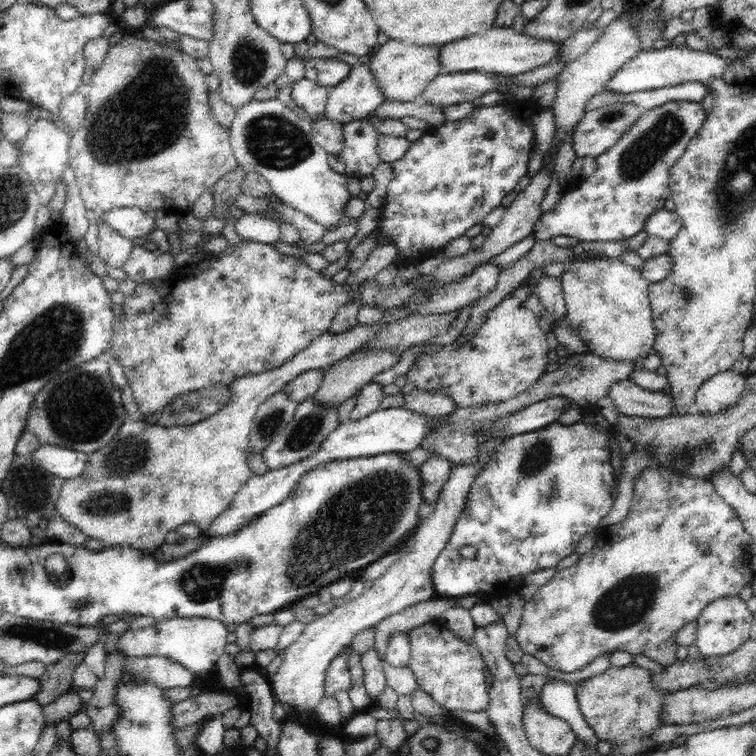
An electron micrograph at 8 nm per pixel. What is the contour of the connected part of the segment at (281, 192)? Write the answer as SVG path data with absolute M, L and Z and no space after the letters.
M278 98L250 101L235 111L229 141L239 165L264 175L275 197L328 231L344 218L343 210L351 198L348 175L330 168L329 154L316 140L312 125L310 119L300 117Z

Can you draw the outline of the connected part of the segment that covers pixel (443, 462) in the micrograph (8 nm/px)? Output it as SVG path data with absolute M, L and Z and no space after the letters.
M430 457L419 466L422 503L424 503L420 508L421 518L434 512L432 505L436 502L454 465L456 464L453 464L447 458Z

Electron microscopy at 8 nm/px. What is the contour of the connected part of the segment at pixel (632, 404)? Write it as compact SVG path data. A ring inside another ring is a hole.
M624 379L608 388L610 397L622 415L664 418L672 415L674 399L671 393L652 392Z

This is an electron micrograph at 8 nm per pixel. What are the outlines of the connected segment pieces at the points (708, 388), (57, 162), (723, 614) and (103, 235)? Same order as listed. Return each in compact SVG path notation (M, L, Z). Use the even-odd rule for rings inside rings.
M732 369L720 372L700 385L690 412L718 414L738 400L745 386L746 375L736 374Z
M54 121L35 122L29 126L25 138L18 144L19 147L19 165L25 170L30 177L34 189L40 197L42 205L48 205L58 182L62 181L63 172L69 162L69 144L71 134L62 126L57 125Z
M738 596L718 598L710 602L698 616L695 644L704 656L720 656L736 650L743 642L751 638L753 614L747 602Z
M100 220L98 227L100 257L108 267L121 268L130 257L136 242L132 239L120 237L116 231L112 231L112 228Z

